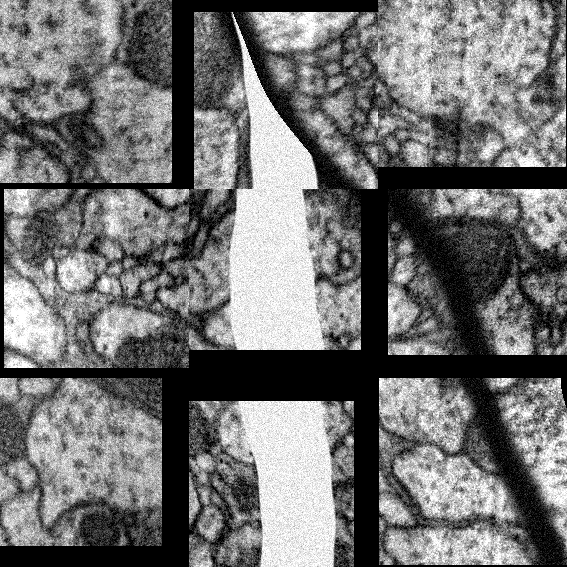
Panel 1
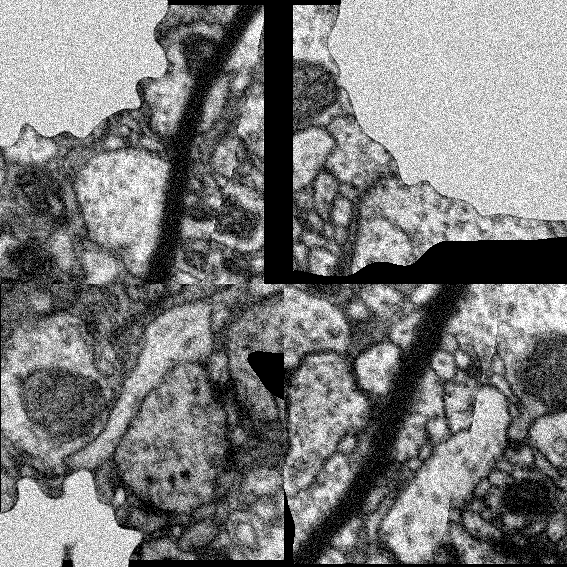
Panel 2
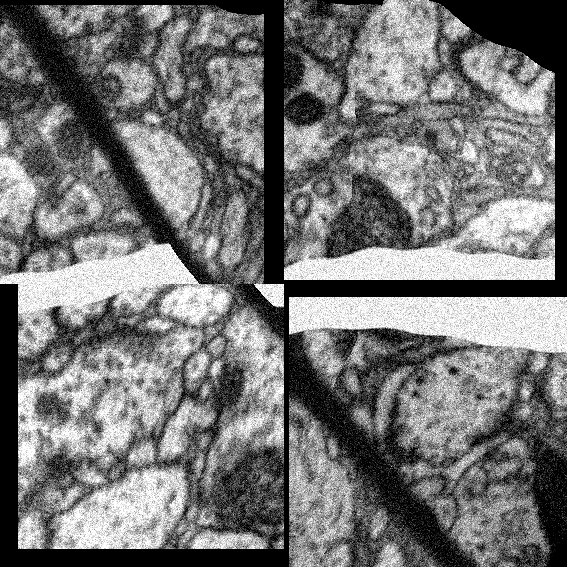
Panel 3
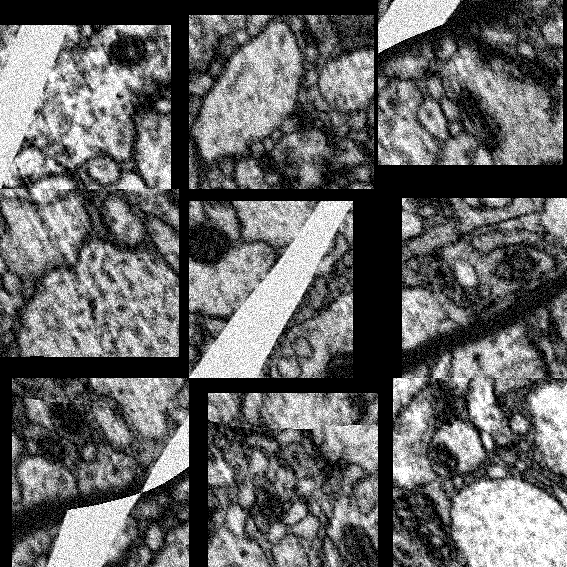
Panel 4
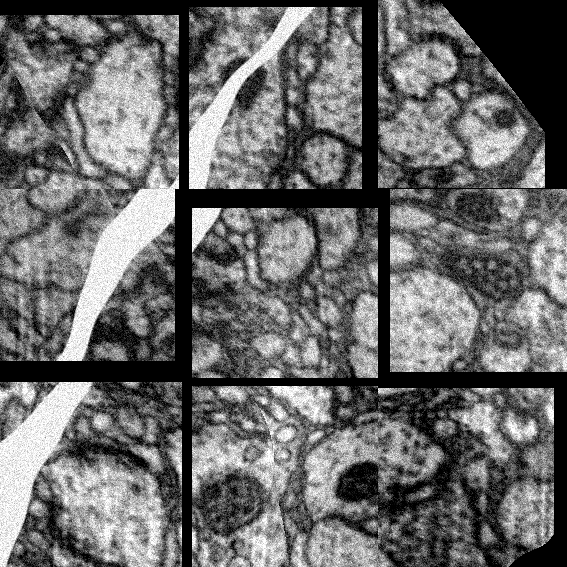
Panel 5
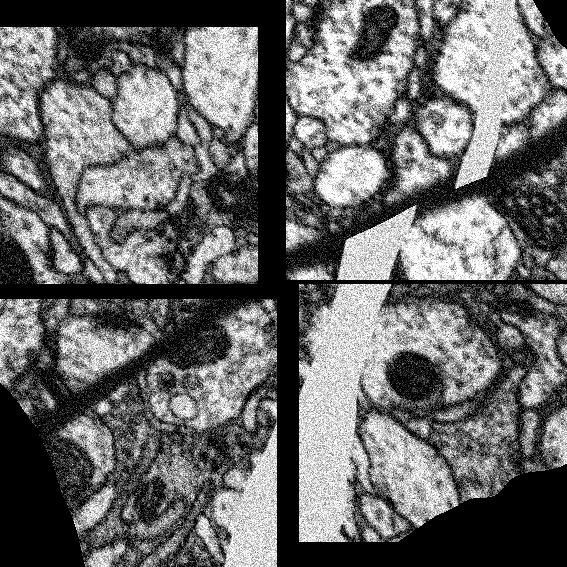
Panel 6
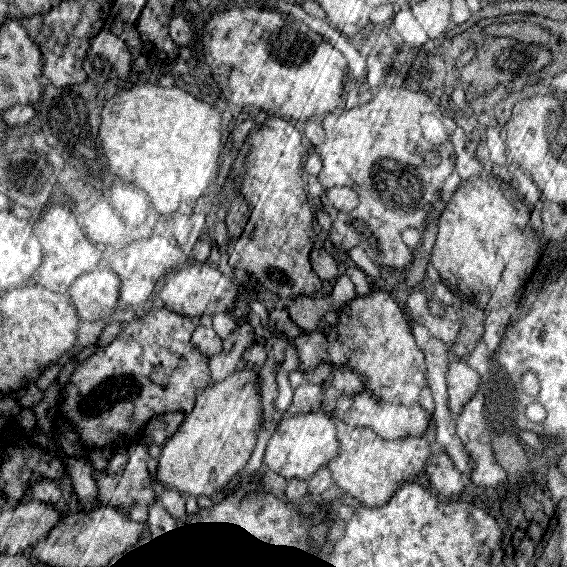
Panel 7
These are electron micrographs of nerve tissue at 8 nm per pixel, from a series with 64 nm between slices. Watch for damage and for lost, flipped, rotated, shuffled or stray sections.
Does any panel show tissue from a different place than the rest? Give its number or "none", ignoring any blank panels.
1

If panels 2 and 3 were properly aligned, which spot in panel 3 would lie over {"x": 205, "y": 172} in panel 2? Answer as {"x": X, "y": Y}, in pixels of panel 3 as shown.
{"x": 259, "y": 223}

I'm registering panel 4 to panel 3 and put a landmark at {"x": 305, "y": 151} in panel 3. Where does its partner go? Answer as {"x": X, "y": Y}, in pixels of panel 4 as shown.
{"x": 227, "y": 291}

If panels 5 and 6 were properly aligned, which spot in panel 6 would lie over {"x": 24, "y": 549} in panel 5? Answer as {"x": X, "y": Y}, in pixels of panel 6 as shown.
{"x": 25, "y": 399}

